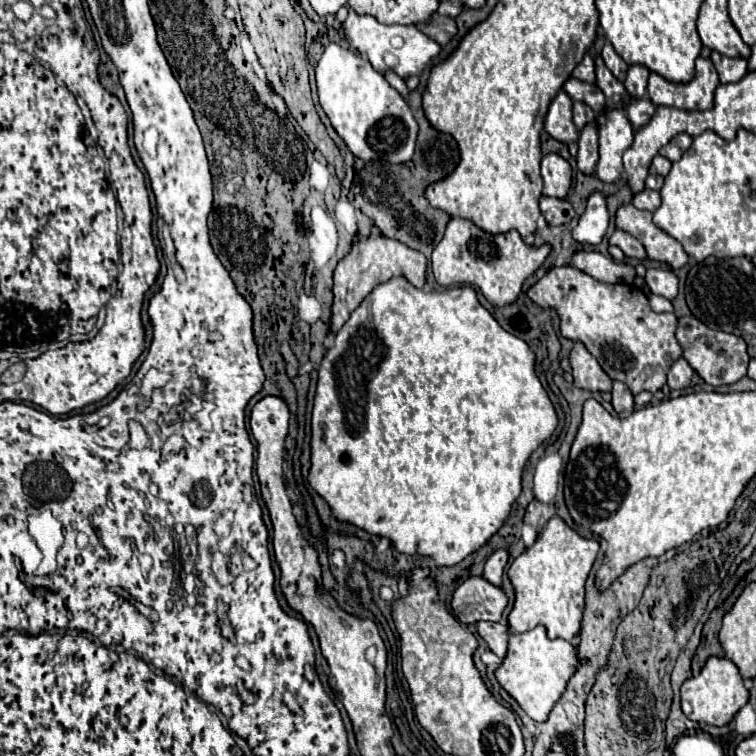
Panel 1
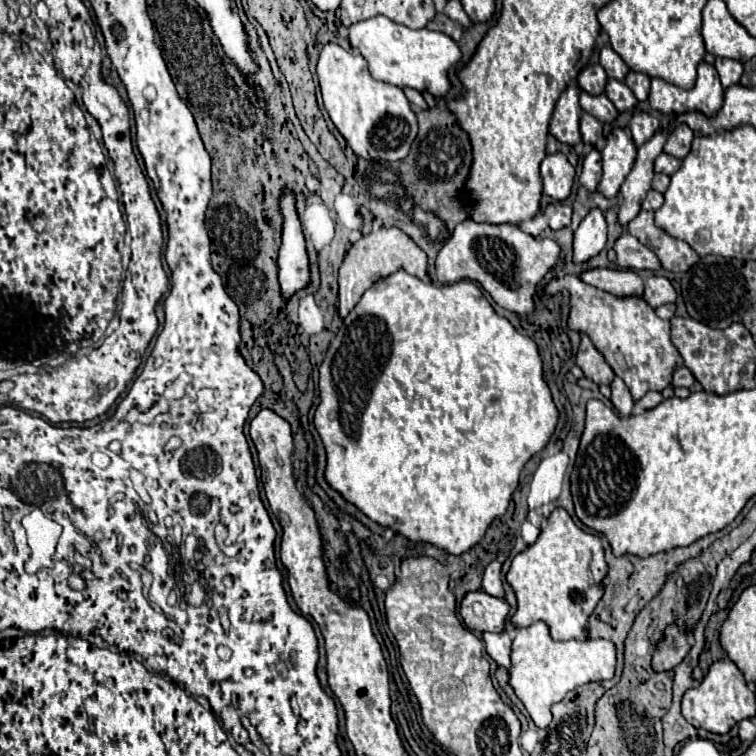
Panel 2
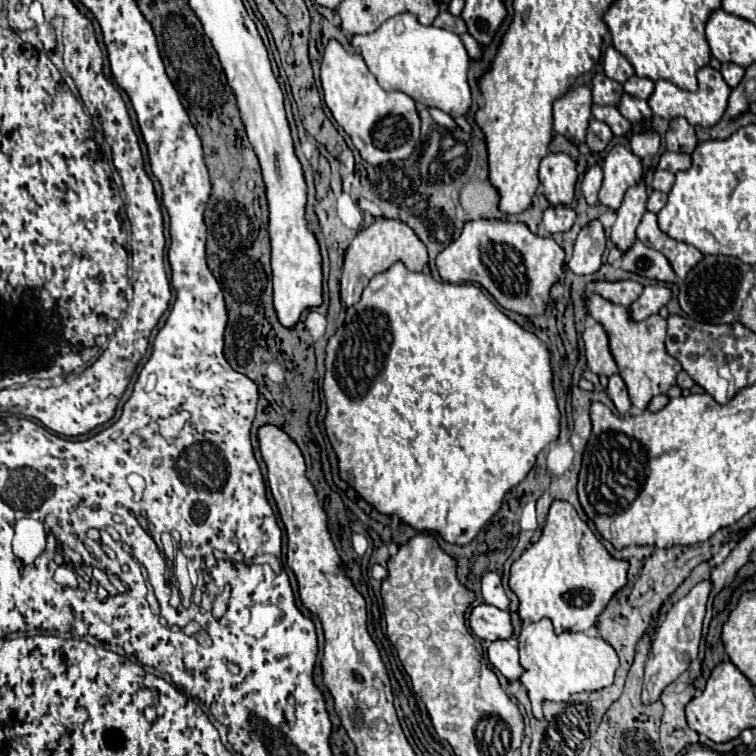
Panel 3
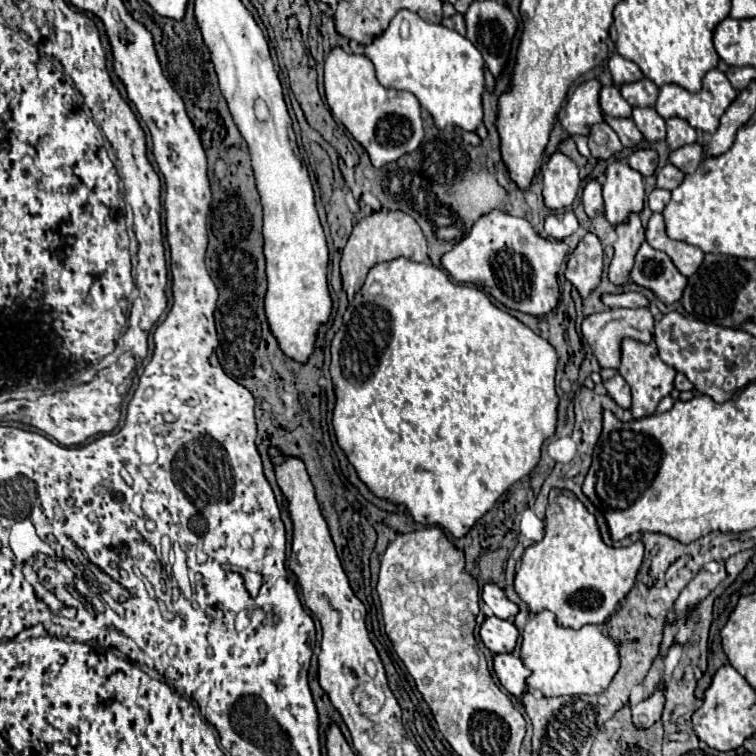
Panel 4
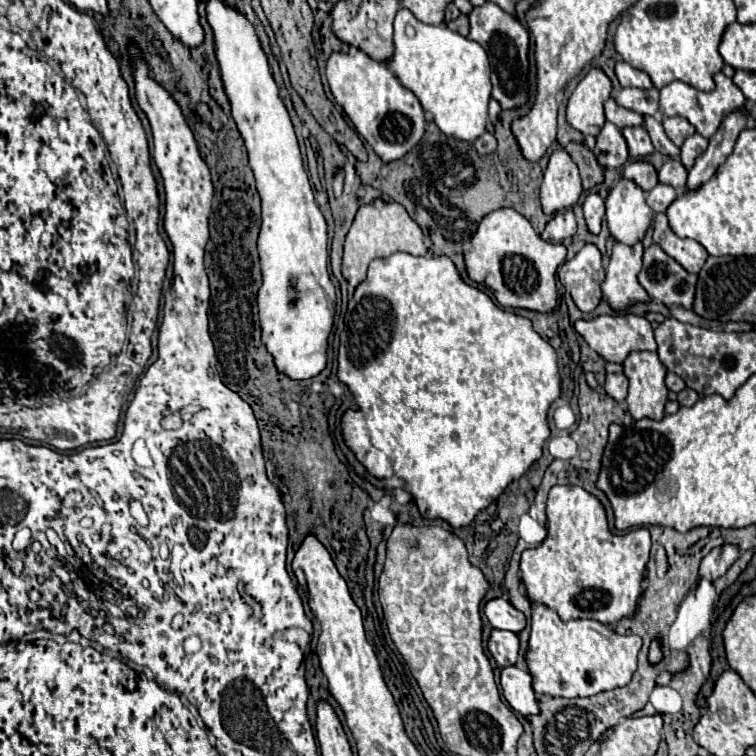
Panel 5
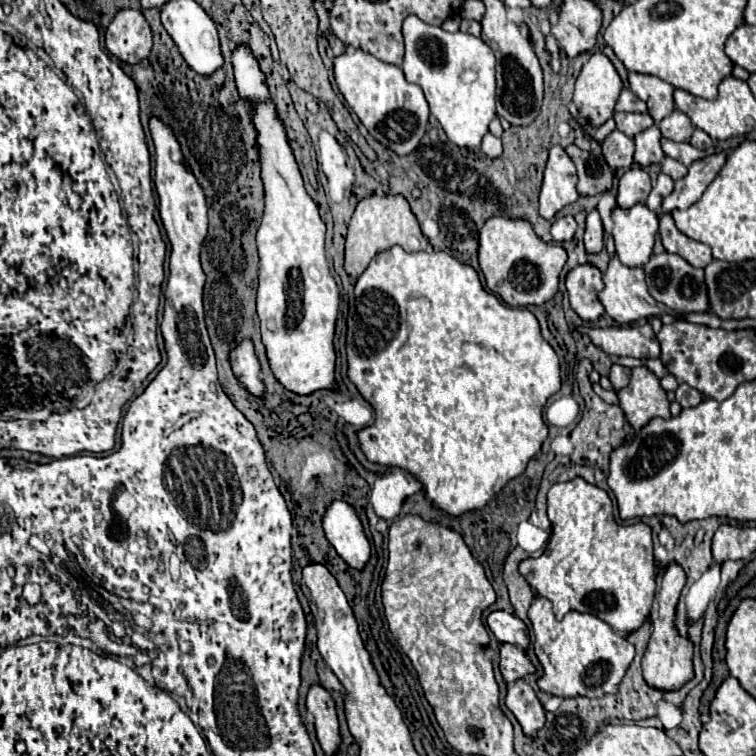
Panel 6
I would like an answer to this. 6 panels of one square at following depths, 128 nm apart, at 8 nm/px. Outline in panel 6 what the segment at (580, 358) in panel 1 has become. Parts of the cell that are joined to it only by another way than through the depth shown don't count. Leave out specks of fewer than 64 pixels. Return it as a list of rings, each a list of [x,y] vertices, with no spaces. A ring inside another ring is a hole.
[[[638,324],[638,326],[618,326],[618,328],[606,328],[606,330],[586,330],[582,328],[582,332],[586,332],[592,342],[596,346],[600,346],[602,350],[606,350],[610,356],[632,356],[632,358],[658,358],[660,356],[660,344],[656,340],[656,334],[652,332],[650,324]]]

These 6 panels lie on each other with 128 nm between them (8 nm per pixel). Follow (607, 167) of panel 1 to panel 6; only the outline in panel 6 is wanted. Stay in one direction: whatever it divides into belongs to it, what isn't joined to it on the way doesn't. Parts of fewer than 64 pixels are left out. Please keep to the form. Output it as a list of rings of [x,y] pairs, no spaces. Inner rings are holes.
[[[636,204],[628,210],[616,208],[612,212],[616,242],[616,256],[624,266],[642,268],[654,250],[654,236],[658,232],[658,218],[644,204]]]

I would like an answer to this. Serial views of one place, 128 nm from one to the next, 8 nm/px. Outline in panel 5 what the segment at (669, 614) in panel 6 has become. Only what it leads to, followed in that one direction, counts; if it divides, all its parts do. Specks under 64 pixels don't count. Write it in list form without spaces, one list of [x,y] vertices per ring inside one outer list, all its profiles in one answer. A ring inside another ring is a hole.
[[[656,638],[656,640],[652,640],[650,650],[648,650],[648,662],[650,664],[658,664],[662,658],[664,658],[664,654],[662,654],[662,642]]]

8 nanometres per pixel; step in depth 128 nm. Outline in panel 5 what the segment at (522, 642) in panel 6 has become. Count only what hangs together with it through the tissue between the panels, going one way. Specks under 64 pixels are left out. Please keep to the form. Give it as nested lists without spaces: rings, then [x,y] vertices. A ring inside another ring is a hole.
[[[496,598],[490,600],[484,608],[484,614],[488,618],[488,622],[492,624],[492,628],[496,630],[508,630],[514,634],[520,634],[526,628],[526,618],[520,610],[516,610],[508,600],[504,598]]]

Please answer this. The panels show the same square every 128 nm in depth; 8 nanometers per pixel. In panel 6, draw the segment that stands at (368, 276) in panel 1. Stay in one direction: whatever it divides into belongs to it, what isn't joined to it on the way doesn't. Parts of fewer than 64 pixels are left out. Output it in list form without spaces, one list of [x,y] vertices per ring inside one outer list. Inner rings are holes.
[[[396,194],[396,196],[366,196],[364,200],[358,202],[350,226],[348,226],[348,236],[346,236],[346,272],[352,278],[358,278],[368,262],[374,258],[374,254],[384,252],[388,248],[392,248],[394,244],[402,246],[406,252],[420,252],[428,248],[428,240],[424,238],[420,224],[416,220],[416,216],[410,210],[410,204],[404,196]]]

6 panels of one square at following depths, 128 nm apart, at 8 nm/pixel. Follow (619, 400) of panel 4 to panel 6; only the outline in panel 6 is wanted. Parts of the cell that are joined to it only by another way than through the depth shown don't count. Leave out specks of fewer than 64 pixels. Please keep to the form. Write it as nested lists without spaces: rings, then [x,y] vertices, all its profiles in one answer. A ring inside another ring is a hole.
[[[612,364],[612,368],[610,368],[610,380],[612,380],[616,390],[624,388],[628,384],[628,380],[630,380],[630,368],[620,366],[620,364]]]

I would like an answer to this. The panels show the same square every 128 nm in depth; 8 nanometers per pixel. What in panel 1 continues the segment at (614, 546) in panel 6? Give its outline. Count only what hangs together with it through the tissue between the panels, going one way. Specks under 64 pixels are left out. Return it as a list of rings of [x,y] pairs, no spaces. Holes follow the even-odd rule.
[[[560,516],[550,518],[534,546],[526,548],[508,568],[508,578],[516,592],[514,608],[508,614],[510,632],[518,634],[542,624],[548,630],[548,638],[572,640],[580,630],[584,612],[584,584],[598,550],[600,544],[596,540],[582,538]]]

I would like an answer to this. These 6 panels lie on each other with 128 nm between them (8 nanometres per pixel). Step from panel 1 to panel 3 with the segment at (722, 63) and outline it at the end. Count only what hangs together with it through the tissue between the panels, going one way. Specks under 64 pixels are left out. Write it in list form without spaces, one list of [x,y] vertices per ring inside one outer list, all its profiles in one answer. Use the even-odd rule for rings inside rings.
[[[722,64],[720,72],[722,72],[722,76],[724,76],[724,80],[730,88],[736,88],[738,82],[742,80],[742,76],[744,76],[744,68],[738,66],[738,64]]]

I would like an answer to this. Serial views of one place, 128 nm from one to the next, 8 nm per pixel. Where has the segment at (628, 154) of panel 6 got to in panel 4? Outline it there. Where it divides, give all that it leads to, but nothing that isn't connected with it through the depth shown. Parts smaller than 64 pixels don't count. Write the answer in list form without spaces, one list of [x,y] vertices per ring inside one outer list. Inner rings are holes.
[[[606,122],[592,126],[592,132],[588,136],[588,146],[590,146],[592,158],[596,158],[596,160],[608,160],[614,154],[622,152],[622,148],[624,148],[622,142],[618,140],[616,132]]]

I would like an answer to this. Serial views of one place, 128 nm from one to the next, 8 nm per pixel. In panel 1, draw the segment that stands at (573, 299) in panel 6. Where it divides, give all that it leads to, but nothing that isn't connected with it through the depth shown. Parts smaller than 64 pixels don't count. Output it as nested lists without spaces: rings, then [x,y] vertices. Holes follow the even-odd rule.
[[[594,192],[588,198],[588,206],[586,212],[580,216],[578,226],[574,228],[574,240],[580,244],[590,244],[596,246],[602,242],[604,234],[608,230],[608,208],[606,208],[606,200],[602,194]]]

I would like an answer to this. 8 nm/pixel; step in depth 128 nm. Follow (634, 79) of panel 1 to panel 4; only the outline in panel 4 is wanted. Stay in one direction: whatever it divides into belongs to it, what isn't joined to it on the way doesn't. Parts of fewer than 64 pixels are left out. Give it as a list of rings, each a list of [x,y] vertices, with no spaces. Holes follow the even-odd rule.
[[[644,78],[644,80],[638,80],[638,82],[632,82],[632,84],[622,84],[620,86],[620,94],[622,98],[632,106],[654,106],[656,104],[656,98],[658,98],[658,88],[652,80]]]

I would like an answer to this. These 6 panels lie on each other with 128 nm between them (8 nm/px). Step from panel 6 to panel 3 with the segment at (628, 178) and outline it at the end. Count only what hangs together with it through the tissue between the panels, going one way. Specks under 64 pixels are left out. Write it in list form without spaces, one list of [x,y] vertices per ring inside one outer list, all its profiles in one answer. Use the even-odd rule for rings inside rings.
[[[640,132],[640,134],[634,134],[632,140],[630,140],[630,150],[634,156],[638,156],[640,160],[646,160],[646,158],[652,158],[658,154],[660,150],[660,138],[656,132]]]

